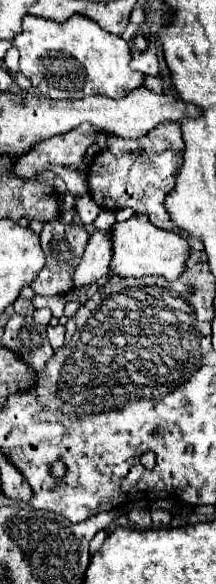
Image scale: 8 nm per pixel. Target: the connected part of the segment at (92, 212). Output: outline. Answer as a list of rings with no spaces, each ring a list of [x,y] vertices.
[[[89,193],[83,195],[83,197],[79,197],[77,203],[75,203],[75,207],[77,207],[77,215],[79,215],[81,223],[93,223],[95,217],[97,217],[97,213],[101,211],[101,207],[91,199]]]

